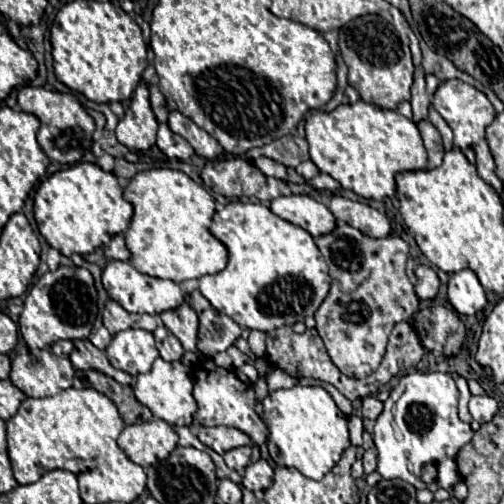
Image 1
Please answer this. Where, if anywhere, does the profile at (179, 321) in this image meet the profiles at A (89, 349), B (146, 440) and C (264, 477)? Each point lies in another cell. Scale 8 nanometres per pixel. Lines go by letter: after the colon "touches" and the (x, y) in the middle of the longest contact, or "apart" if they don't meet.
A: apart
B: apart
C: apart

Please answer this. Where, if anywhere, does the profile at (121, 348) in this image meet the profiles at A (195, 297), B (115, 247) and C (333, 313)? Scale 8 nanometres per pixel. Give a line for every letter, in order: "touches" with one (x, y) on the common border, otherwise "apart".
A: apart
B: apart
C: apart

